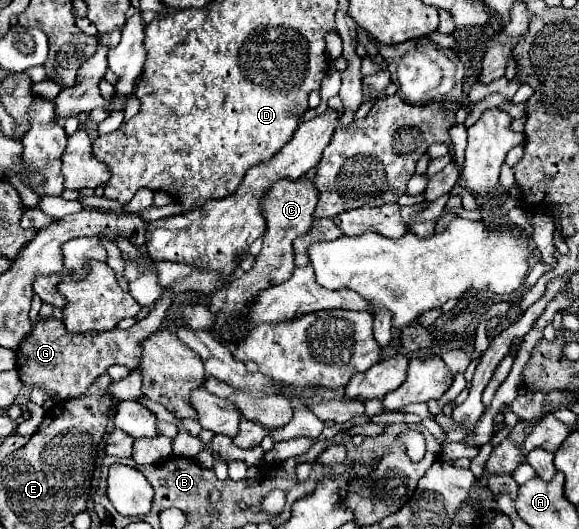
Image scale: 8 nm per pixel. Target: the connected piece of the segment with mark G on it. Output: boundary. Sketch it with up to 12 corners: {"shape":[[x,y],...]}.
{"shape":[[175,293],[131,329],[73,335],[39,321],[19,345],[27,387],[79,397],[111,365],[137,369]]}

